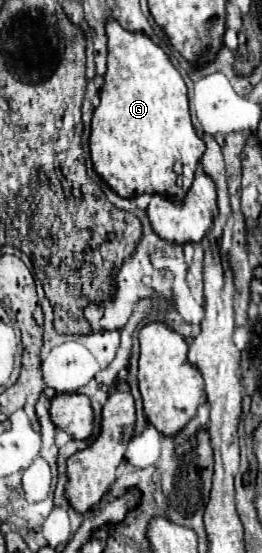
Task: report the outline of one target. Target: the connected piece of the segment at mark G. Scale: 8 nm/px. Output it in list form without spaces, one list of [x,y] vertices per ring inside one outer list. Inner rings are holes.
[[[117,20],[107,22],[109,58],[105,84],[101,88],[101,104],[93,114],[91,128],[91,160],[95,172],[107,182],[121,198],[133,198],[139,194],[159,194],[175,204],[183,204],[187,190],[191,188],[197,162],[205,152],[205,142],[195,134],[187,104],[187,86],[171,64],[169,56],[153,44],[145,34],[133,34],[119,26]],[[175,162],[181,162],[181,176],[173,170]]]

